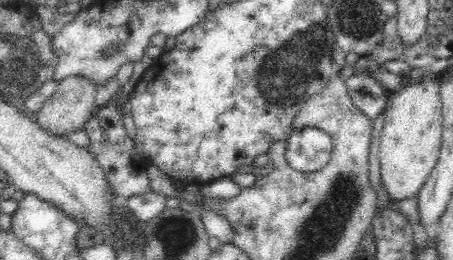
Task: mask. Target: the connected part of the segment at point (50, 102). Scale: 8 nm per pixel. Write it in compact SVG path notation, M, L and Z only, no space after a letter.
M65 76L57 82L54 94L44 102L42 108L34 116L34 120L44 130L58 136L67 136L72 131L82 129L96 109L96 103L94 103L96 88L96 83L90 81L88 77Z

